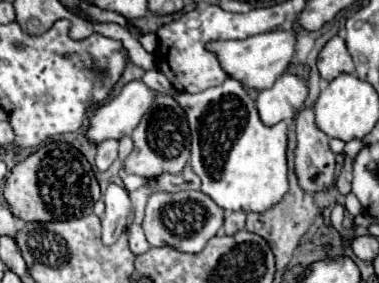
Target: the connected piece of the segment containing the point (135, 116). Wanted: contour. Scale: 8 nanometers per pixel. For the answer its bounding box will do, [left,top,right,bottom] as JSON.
[87,81,157,143]

